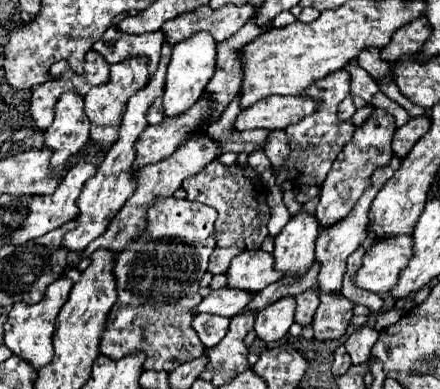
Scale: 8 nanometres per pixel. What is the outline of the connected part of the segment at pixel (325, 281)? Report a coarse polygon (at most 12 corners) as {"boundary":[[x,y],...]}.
{"boundary":[[393,154],[341,222],[317,238],[321,292],[341,292],[345,260],[369,236],[369,206],[399,170]]}

